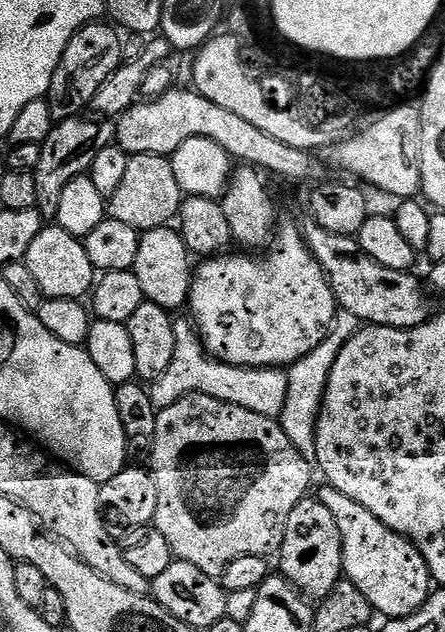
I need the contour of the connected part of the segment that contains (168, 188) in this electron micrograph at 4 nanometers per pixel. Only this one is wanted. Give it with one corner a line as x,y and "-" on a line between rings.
130,155
129,168
126,169
121,184
111,197
106,198
107,217
117,219
117,223
126,223
140,235
154,229
165,229
178,218
184,196
181,183
177,183
177,174
173,172
170,157

